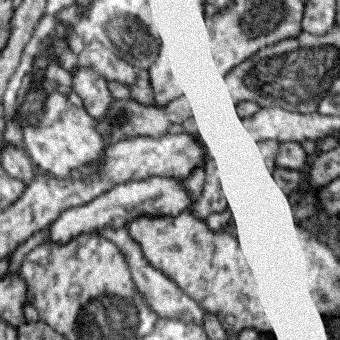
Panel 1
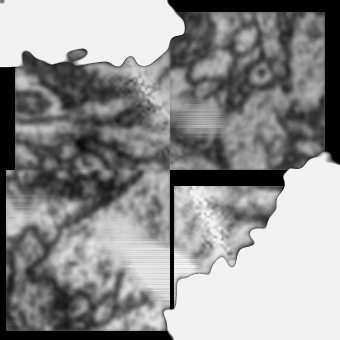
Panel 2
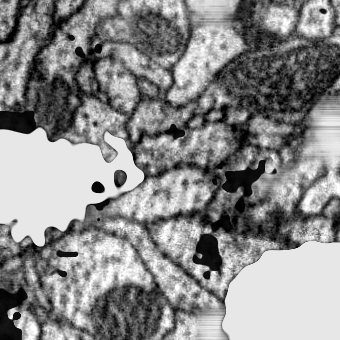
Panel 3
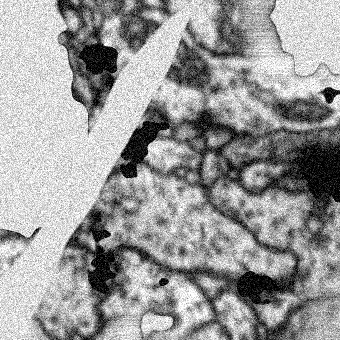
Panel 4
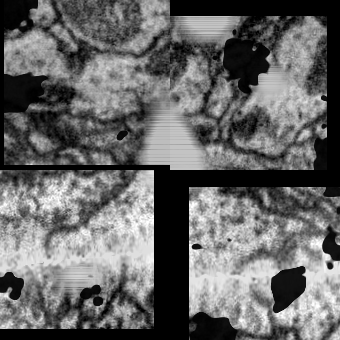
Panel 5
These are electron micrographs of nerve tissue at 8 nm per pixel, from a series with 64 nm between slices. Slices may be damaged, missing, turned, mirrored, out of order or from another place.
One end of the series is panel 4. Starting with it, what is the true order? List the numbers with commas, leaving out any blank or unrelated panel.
4, 5, 2, 1, 3

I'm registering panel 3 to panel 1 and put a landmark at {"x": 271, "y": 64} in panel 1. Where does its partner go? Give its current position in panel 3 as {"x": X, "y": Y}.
{"x": 259, "y": 68}

